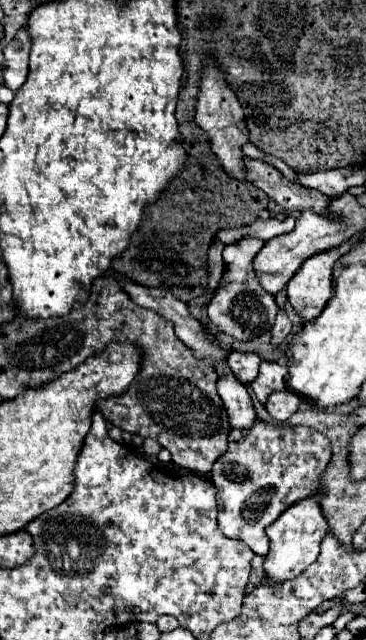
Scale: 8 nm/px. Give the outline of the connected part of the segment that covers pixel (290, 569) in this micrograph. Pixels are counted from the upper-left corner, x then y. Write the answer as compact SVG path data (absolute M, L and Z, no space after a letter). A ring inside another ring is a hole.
M313 496L287 508L271 526L267 526L267 538L271 546L269 546L269 554L263 560L265 576L273 582L285 582L299 576L309 564L317 560L319 544L327 532L329 532L327 520L323 518L321 508Z

